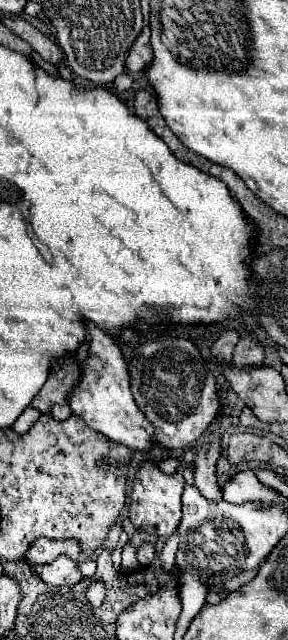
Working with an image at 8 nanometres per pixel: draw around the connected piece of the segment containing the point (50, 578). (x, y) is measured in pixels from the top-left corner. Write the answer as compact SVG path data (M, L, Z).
M58 556L54 562L48 562L48 564L42 564L40 568L32 566L34 572L38 572L38 576L46 582L46 584L52 584L52 586L70 586L70 584L76 584L82 580L82 574L78 570L78 564L70 558L70 556Z

